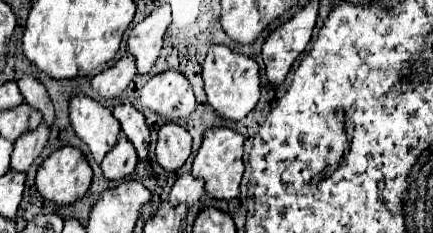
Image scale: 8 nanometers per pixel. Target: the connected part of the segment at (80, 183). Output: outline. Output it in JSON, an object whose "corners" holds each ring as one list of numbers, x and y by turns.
{"corners":[[61,147,41,163,35,185,43,199,69,205,87,193,91,179,93,171,85,155,75,147]]}

